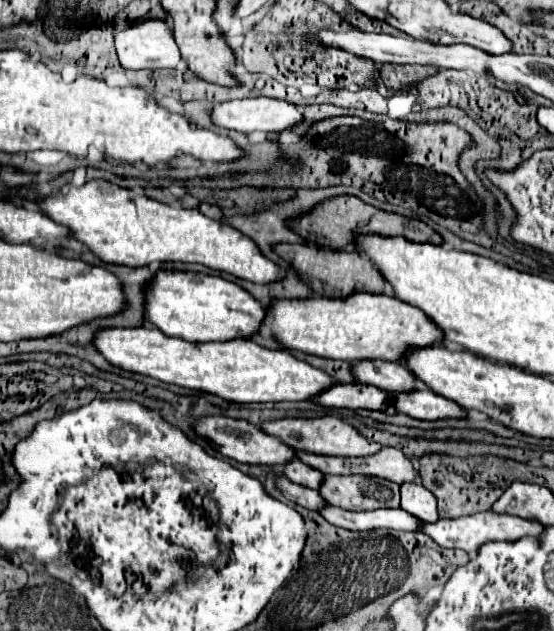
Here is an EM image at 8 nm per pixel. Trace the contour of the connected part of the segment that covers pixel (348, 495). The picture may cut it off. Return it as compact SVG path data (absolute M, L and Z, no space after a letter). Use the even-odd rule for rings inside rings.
M323 475L319 493L327 503L349 511L399 507L399 485L379 477Z

